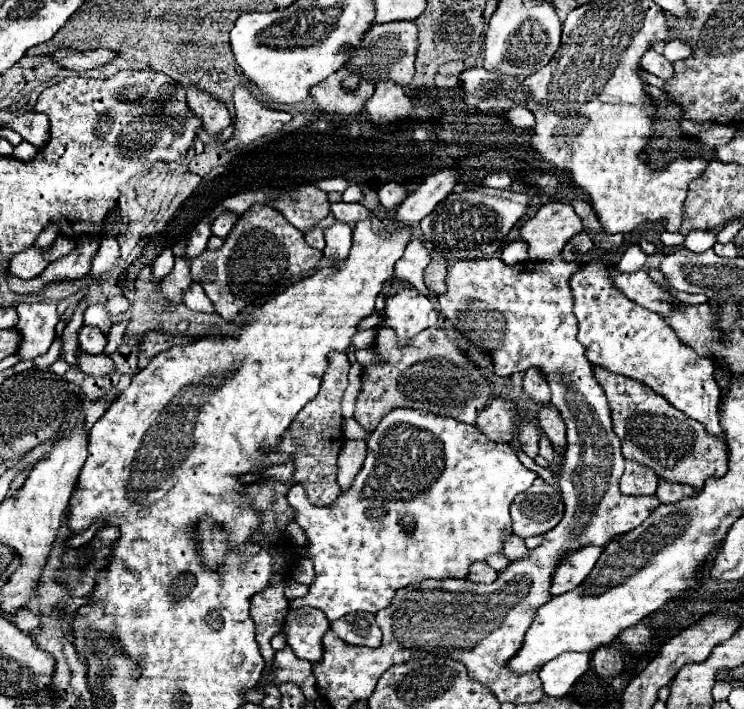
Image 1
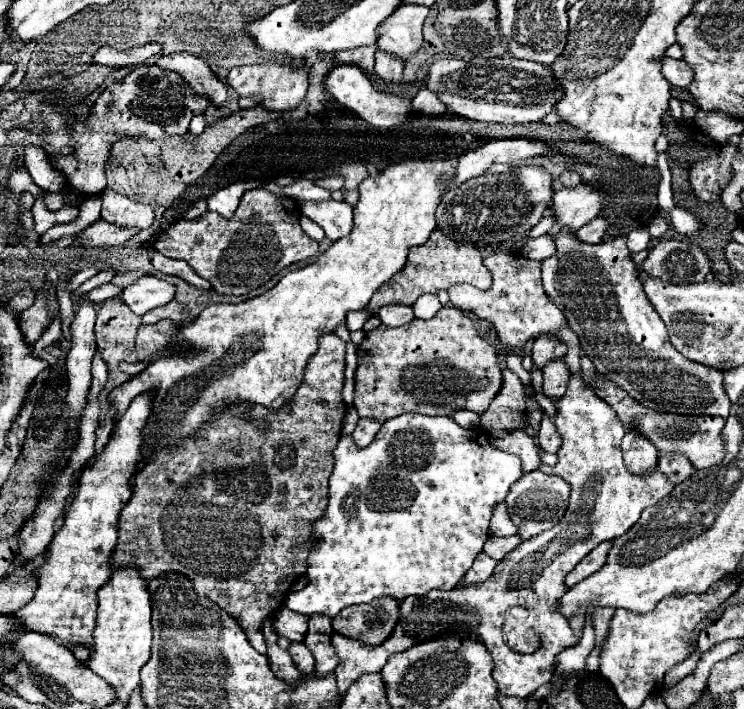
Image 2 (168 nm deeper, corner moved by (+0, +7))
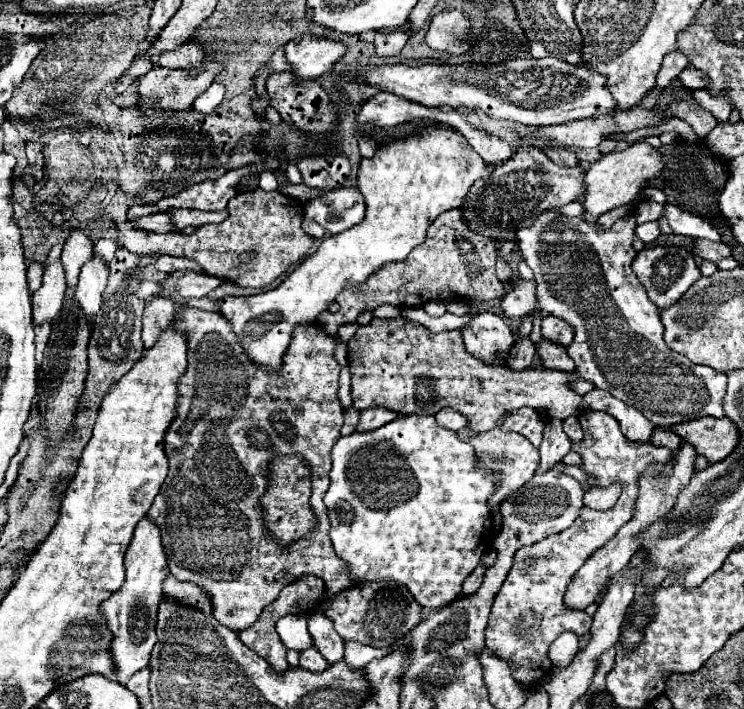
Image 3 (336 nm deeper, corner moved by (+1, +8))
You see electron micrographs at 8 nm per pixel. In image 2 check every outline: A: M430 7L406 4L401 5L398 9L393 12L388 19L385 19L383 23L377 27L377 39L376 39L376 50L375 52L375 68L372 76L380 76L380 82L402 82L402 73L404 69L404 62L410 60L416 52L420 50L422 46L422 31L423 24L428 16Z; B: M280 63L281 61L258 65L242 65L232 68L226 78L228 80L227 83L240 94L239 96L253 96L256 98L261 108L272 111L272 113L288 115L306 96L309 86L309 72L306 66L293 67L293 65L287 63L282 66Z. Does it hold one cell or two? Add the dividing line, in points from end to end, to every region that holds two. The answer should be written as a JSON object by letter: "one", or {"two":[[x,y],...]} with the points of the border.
{"A":{"two":[[377,51],[387,52],[404,61]]},"B":"one"}

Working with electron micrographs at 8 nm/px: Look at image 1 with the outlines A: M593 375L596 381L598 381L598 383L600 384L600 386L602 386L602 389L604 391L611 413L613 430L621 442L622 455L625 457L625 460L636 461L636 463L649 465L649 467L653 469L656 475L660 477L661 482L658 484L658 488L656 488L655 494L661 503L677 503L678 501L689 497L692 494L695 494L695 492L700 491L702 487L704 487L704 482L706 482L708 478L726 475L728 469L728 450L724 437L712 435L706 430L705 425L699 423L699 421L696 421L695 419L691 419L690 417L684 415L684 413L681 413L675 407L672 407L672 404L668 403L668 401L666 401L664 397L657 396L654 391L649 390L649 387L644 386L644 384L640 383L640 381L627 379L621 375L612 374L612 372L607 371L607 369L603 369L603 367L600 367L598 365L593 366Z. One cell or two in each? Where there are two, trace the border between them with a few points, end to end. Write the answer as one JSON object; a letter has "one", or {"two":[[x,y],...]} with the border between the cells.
{"A":{"two":[[661,480],[667,479],[671,482],[682,482],[690,485],[695,491]]}}

